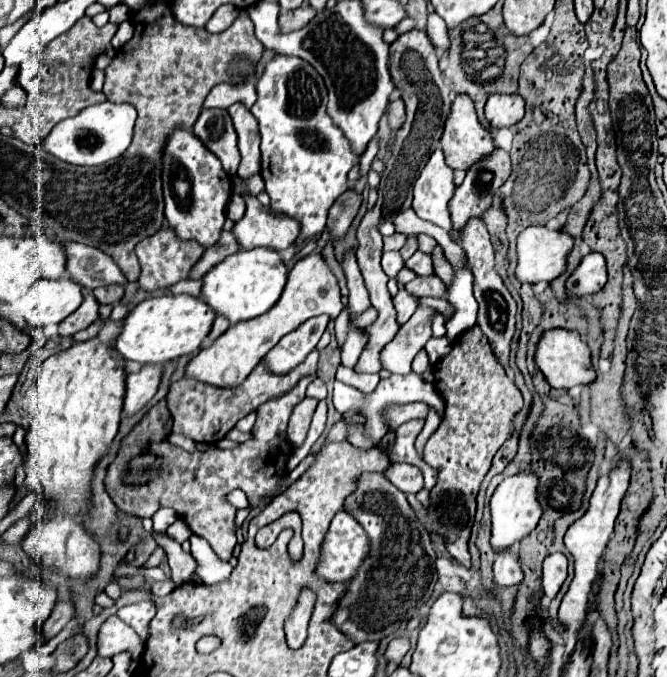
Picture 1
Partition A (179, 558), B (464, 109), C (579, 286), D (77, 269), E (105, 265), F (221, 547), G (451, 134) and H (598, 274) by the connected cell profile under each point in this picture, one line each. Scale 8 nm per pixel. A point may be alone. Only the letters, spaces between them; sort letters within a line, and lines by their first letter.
A
B G
C H
D E
F

